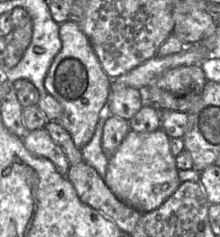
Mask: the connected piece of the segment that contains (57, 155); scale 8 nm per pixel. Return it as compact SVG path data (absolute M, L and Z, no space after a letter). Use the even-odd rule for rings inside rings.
M45 128L27 131L22 141L29 152L50 160L57 172L66 176L70 163L62 149L54 143Z

